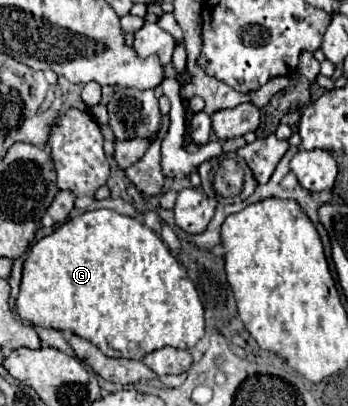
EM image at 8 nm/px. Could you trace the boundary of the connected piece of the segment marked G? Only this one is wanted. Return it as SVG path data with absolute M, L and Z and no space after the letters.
M94 210L74 216L30 248L22 270L16 310L22 320L34 326L70 330L90 340L110 358L142 360L164 346L190 350L204 336L204 306L186 268L178 264L148 226L114 210Z

